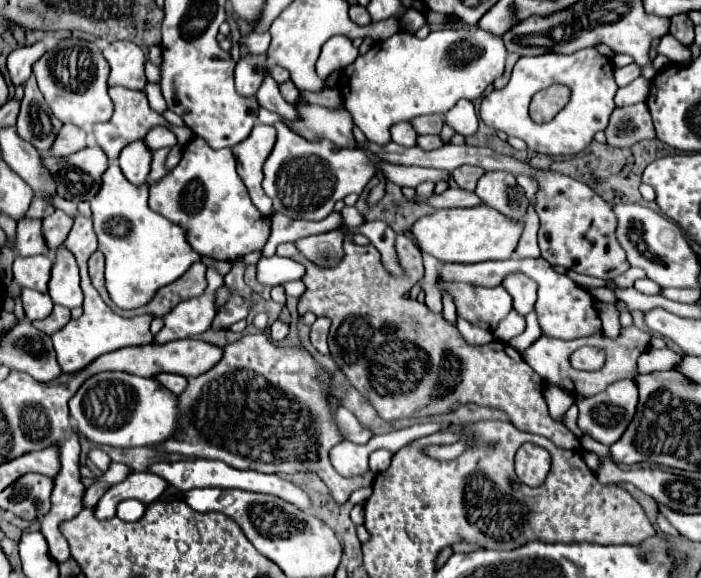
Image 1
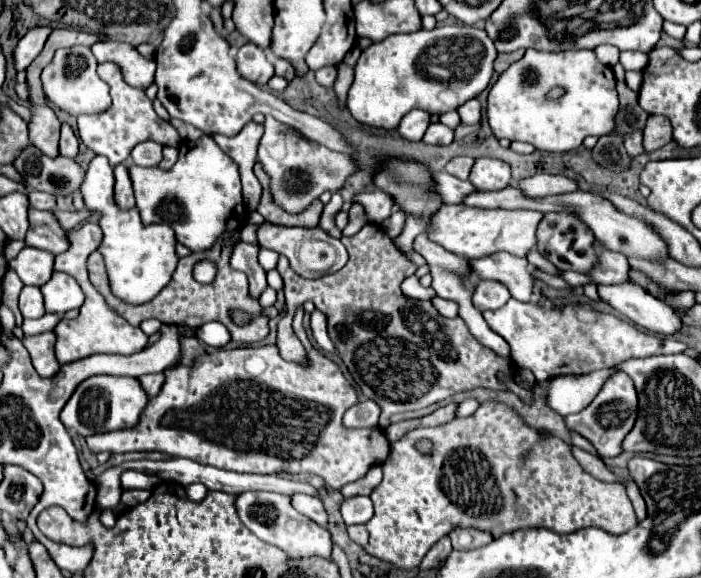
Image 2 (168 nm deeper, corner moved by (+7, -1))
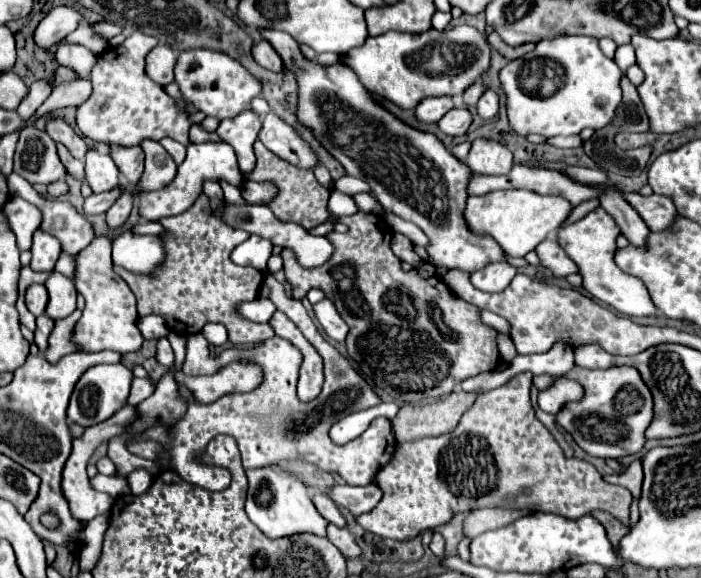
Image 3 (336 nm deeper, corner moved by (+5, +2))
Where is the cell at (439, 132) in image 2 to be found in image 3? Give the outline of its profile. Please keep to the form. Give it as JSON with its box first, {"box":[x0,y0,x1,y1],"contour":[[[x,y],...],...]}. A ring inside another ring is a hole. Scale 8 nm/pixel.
{"box":[438,107,472,137],"contour":[[[454,107],[438,121],[438,127],[446,135],[456,137],[456,135],[464,135],[468,131],[470,123],[472,123],[472,113],[466,107]]]}

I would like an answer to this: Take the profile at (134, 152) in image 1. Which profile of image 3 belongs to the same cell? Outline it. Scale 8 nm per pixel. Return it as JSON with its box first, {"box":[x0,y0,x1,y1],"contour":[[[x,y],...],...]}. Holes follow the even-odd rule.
{"box":[106,189,134,229],"contour":[[[128,189],[126,193],[122,193],[122,197],[120,197],[120,199],[110,207],[110,211],[106,213],[106,223],[108,223],[112,229],[120,229],[120,227],[126,223],[128,215],[130,215],[130,209],[132,209],[132,201],[134,201],[132,195],[134,195],[132,189]]]}

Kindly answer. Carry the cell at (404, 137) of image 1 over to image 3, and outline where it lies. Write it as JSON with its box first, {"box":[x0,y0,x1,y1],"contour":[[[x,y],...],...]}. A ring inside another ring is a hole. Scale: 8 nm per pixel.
{"box":[416,97,454,123],"contour":[[[426,97],[424,101],[420,101],[420,105],[416,107],[416,117],[424,123],[436,123],[440,121],[452,107],[454,107],[454,99],[452,97]]]}

